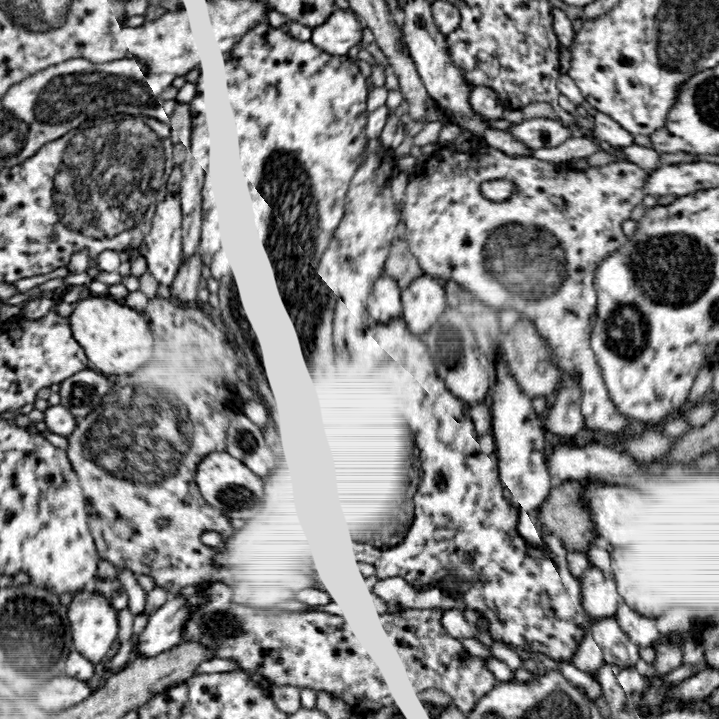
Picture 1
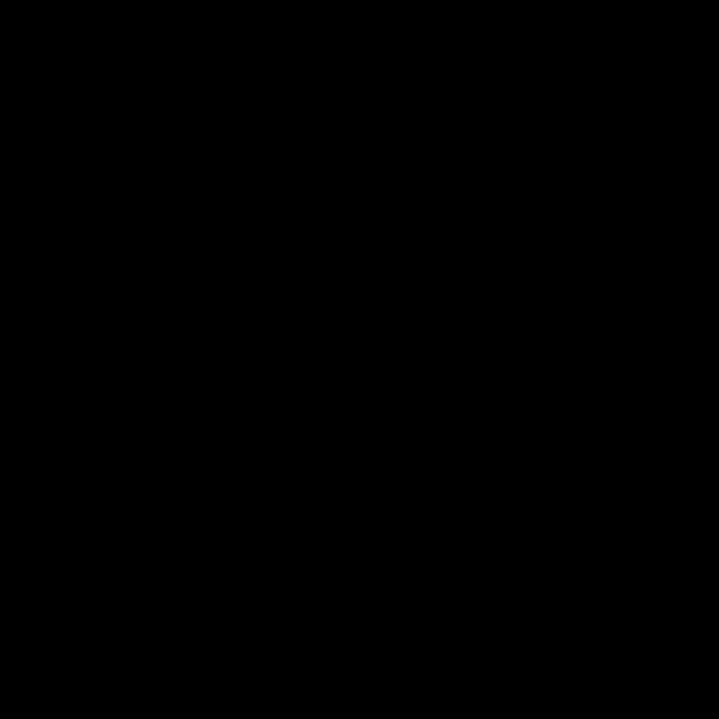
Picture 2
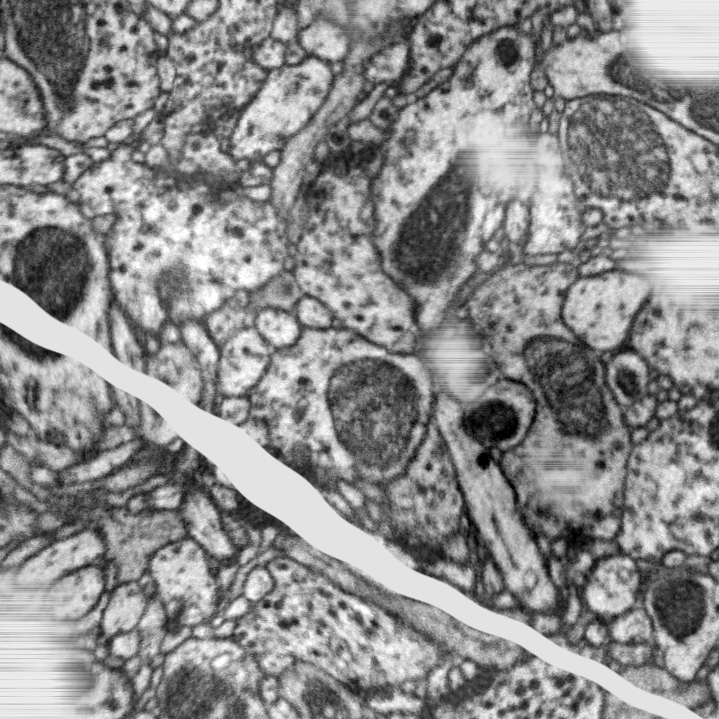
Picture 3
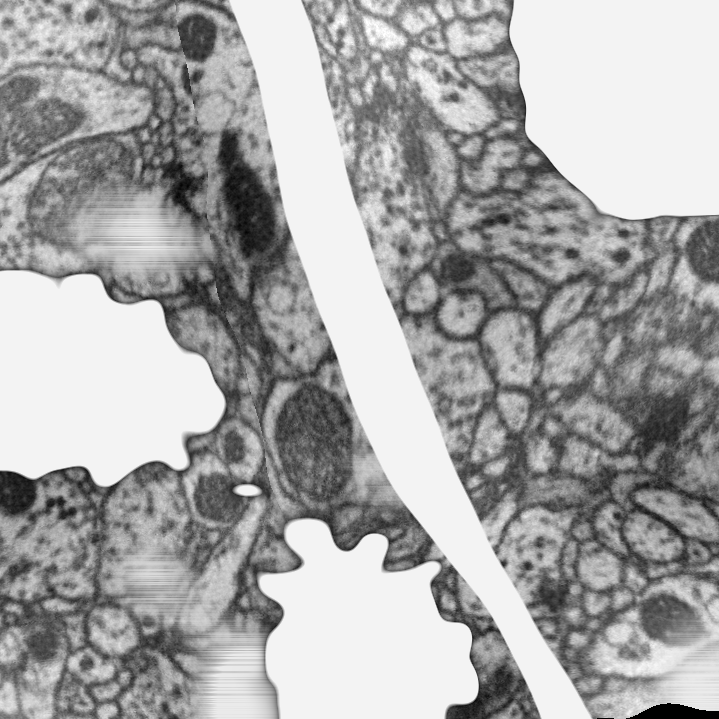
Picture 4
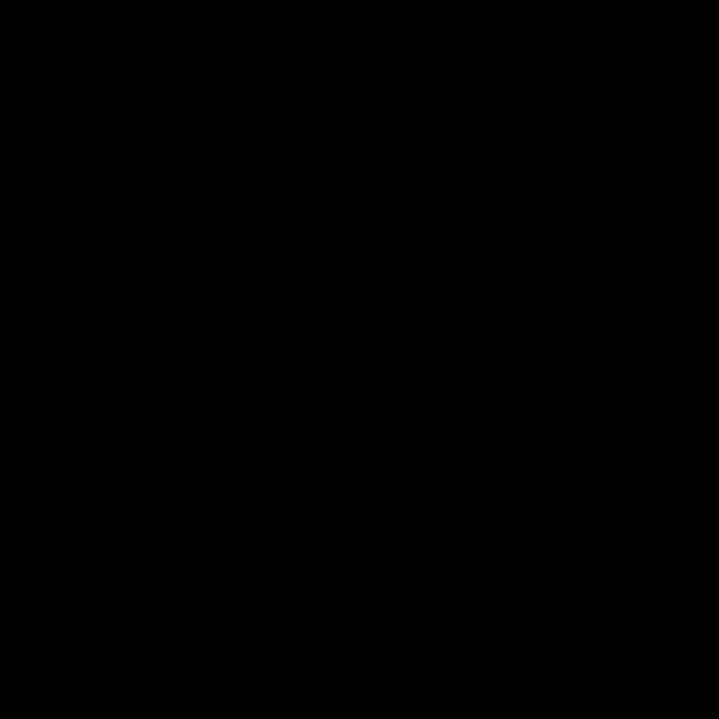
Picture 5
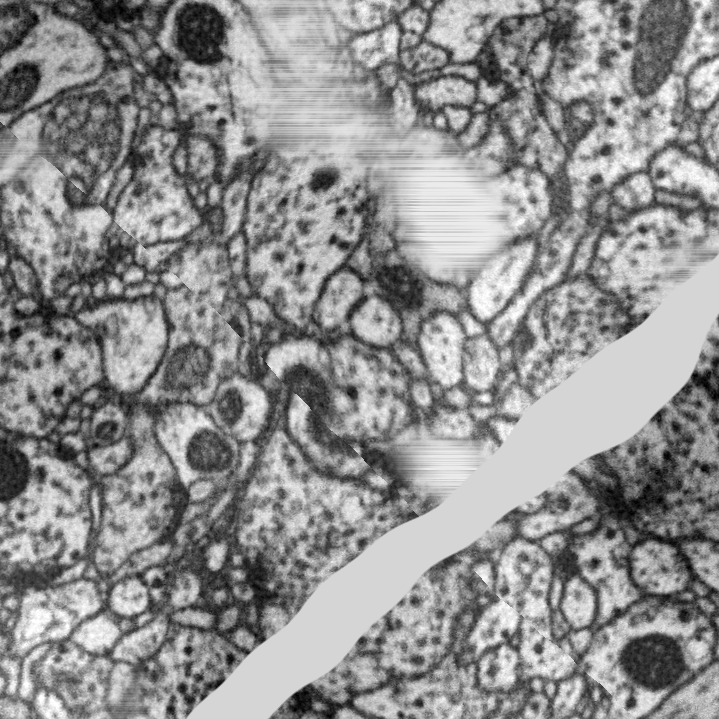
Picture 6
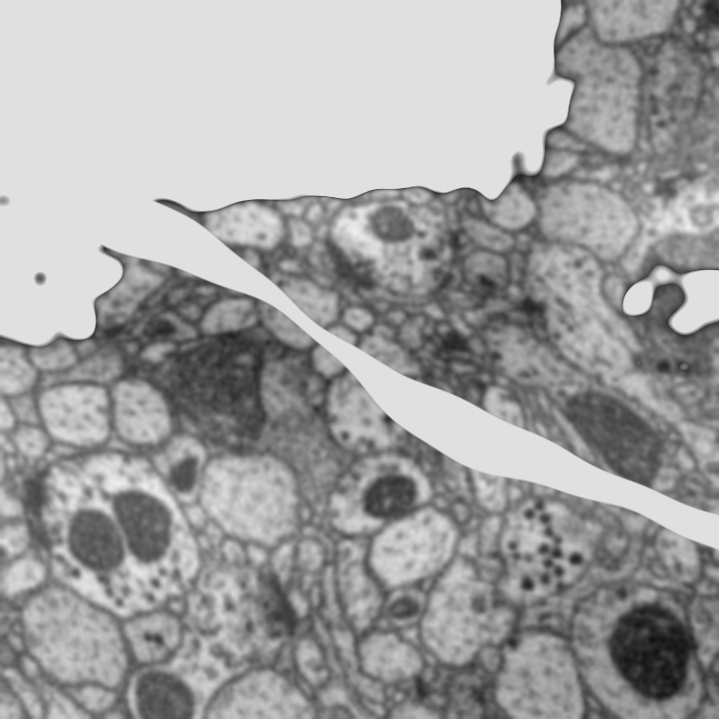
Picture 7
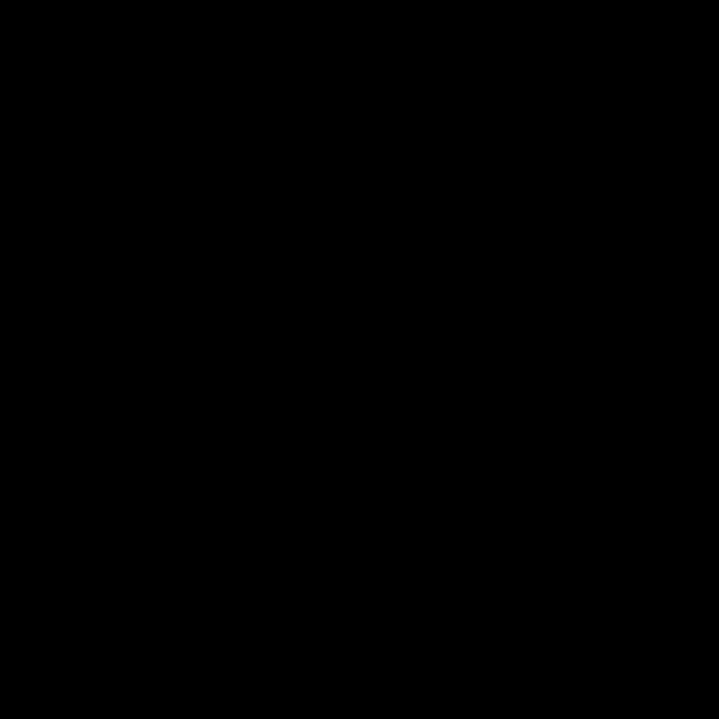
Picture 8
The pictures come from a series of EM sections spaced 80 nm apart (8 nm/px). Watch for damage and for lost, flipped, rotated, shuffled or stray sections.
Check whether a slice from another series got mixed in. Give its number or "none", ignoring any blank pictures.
7

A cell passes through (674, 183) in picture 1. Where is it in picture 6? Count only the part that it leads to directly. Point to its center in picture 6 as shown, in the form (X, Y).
(674, 172)

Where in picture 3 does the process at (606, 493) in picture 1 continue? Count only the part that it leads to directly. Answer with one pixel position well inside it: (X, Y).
(61, 558)

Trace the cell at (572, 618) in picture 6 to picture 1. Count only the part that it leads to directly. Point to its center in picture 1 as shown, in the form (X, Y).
(599, 591)

